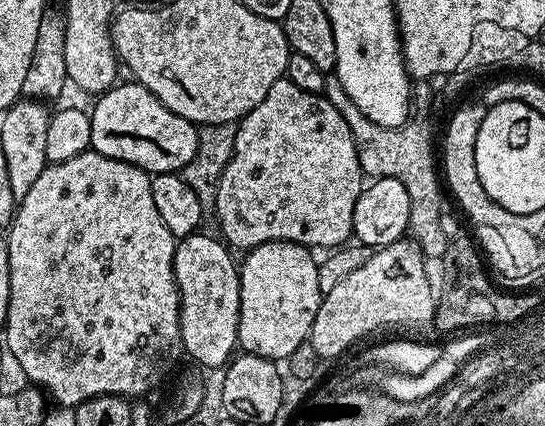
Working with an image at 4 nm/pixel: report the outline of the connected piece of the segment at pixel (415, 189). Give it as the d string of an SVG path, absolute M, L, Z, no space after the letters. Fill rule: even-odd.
M419 84L414 87L413 117L404 122L402 126L397 128L378 126L373 124L373 120L369 120L369 116L364 114L359 114L357 118L359 122L357 120L352 121L349 126L349 132L353 132L357 156L359 157L359 163L364 175L371 180L376 178L396 178L401 180L401 184L405 184L405 188L409 192L411 204L435 202L435 198L445 198L445 190L441 185L441 174L437 169L437 146L436 143L435 146L431 143L431 118L427 115L431 110L431 102L429 100L431 94L423 86L426 85Z

